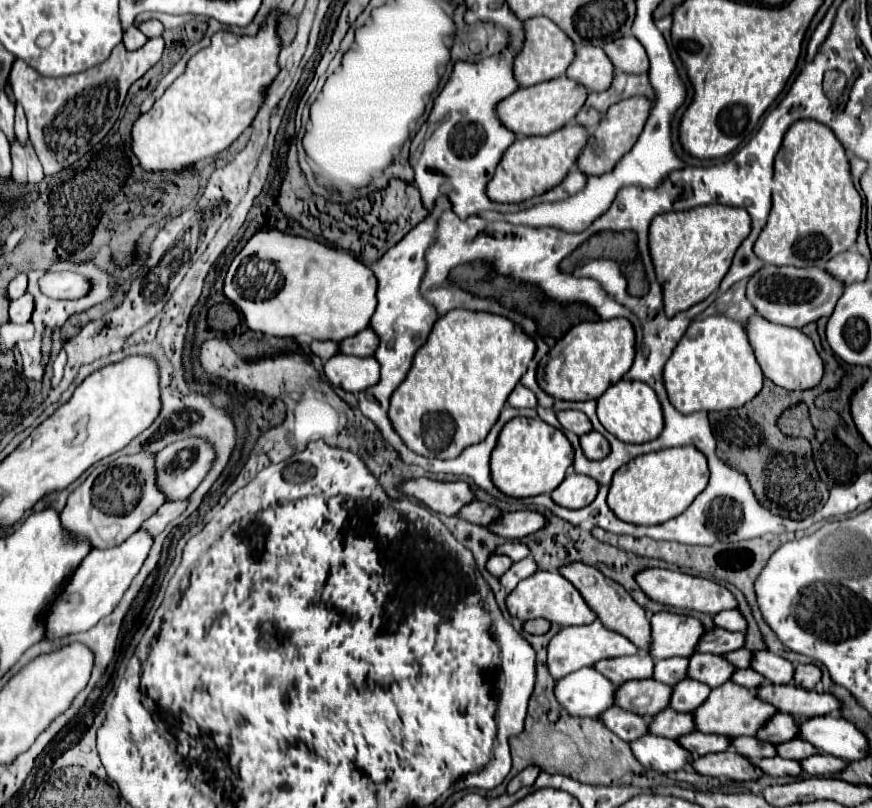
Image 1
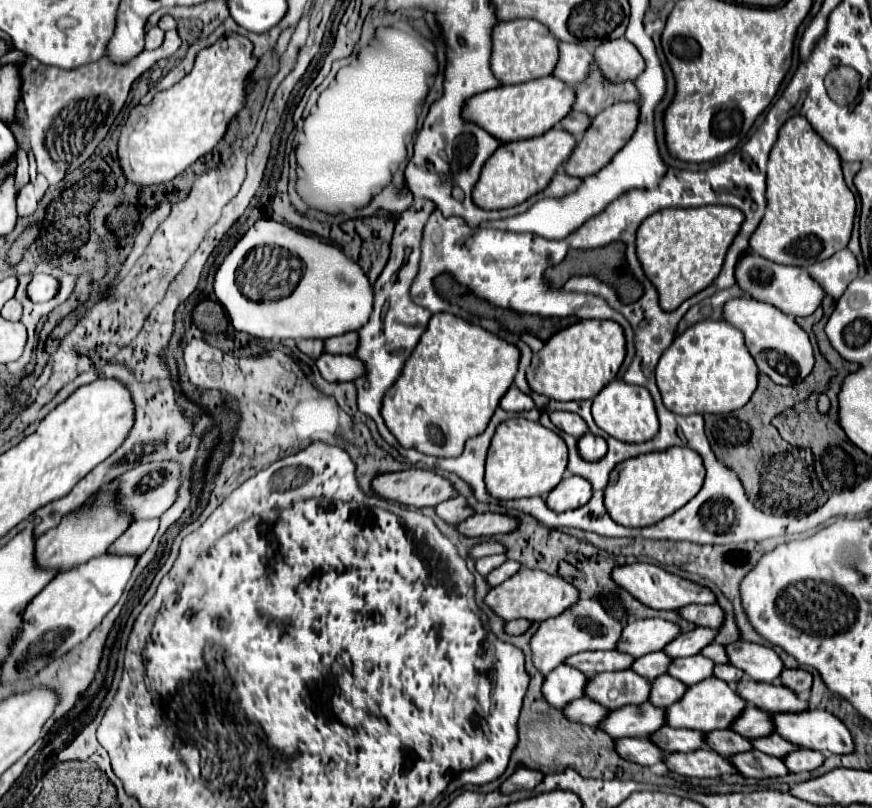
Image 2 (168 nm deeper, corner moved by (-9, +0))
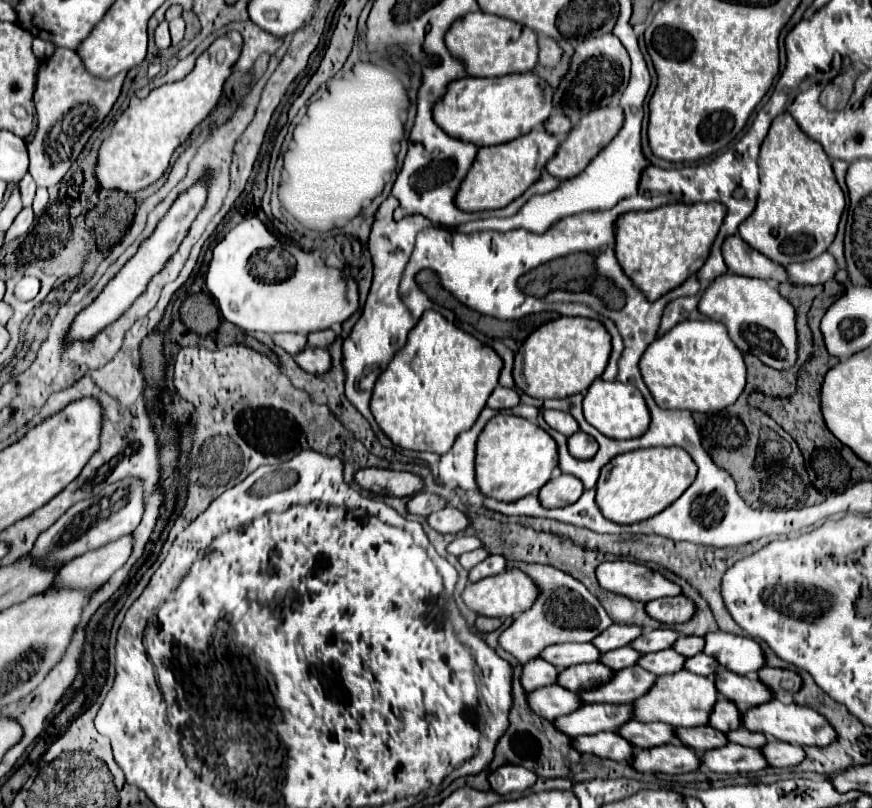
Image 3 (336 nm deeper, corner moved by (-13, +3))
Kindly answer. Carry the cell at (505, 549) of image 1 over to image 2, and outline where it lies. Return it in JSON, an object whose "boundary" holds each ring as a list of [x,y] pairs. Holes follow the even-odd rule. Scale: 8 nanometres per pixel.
{"boundary":[[[483,541],[479,545],[475,545],[471,551],[469,551],[475,559],[479,557],[487,557],[487,555],[499,555],[499,553],[507,553],[507,547],[501,547],[501,543],[497,541]]]}

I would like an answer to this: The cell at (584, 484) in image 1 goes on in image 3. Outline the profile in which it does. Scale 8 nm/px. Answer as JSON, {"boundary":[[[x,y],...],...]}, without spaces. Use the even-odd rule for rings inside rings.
{"boundary":[[[559,474],[539,490],[539,502],[543,504],[543,508],[561,508],[577,502],[581,494],[583,484],[579,478],[571,474]]]}

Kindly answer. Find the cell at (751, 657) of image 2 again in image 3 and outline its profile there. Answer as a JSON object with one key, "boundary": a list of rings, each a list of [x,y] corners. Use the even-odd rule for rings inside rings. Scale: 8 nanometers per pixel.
{"boundary":[[[717,630],[703,636],[703,640],[703,654],[713,656],[719,662],[719,666],[735,674],[755,674],[759,668],[765,666],[761,646],[753,638]]]}

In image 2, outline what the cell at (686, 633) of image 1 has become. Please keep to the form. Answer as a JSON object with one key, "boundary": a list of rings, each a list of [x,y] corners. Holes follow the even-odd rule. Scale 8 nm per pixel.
{"boundary":[[[639,619],[625,625],[617,649],[633,657],[649,655],[651,651],[663,651],[663,647],[667,647],[667,643],[677,639],[681,633],[681,627],[673,621]]]}

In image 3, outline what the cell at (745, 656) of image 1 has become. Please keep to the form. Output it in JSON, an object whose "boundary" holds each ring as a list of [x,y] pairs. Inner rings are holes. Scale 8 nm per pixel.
{"boundary":[[[681,636],[675,642],[675,652],[679,652],[681,656],[695,656],[703,650],[703,640],[699,636]]]}

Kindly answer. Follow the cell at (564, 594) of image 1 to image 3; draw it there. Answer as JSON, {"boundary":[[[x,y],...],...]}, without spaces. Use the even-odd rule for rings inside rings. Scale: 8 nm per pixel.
{"boundary":[[[505,570],[499,576],[487,576],[463,590],[463,602],[475,614],[517,616],[527,610],[539,594],[539,588],[519,570]]]}

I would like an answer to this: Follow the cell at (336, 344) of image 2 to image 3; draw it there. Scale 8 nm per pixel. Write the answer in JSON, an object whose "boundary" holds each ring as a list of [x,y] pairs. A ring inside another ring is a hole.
{"boundary":[[[323,330],[323,332],[311,332],[307,336],[307,344],[309,346],[321,346],[321,348],[327,348],[333,340],[335,340],[335,332],[333,330]]]}

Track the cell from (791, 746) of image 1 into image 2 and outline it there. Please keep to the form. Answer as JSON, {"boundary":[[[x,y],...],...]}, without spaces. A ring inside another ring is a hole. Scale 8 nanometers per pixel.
{"boundary":[[[769,735],[769,737],[763,737],[763,739],[753,739],[751,741],[753,747],[757,751],[763,751],[767,755],[775,755],[775,757],[785,757],[789,755],[791,751],[799,751],[801,747],[795,747],[791,743],[787,743],[787,739],[783,739],[781,735]]]}

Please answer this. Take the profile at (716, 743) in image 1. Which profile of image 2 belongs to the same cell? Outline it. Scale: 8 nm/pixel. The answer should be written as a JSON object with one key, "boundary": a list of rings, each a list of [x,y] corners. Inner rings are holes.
{"boundary":[[[661,727],[649,739],[655,745],[659,745],[665,753],[691,753],[707,745],[707,737],[701,731],[673,729],[673,727]]]}

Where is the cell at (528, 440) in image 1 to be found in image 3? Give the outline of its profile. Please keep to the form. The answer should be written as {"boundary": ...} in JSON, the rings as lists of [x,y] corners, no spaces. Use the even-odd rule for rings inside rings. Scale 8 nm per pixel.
{"boundary":[[[497,414],[485,424],[475,446],[475,482],[483,496],[501,502],[515,502],[535,490],[539,490],[557,468],[557,444],[525,418],[513,414]],[[503,480],[503,482],[501,482]]]}

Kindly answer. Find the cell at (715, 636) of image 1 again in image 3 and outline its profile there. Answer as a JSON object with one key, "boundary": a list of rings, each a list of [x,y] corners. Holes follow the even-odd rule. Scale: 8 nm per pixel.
{"boundary":[[[659,628],[659,630],[651,630],[645,632],[643,636],[639,636],[639,640],[633,640],[629,646],[635,648],[637,652],[657,652],[657,650],[665,650],[671,648],[671,644],[679,638],[679,634],[671,628]]]}

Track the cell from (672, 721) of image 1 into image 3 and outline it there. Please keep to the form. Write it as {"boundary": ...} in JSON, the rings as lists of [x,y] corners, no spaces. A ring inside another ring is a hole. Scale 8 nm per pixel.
{"boundary":[[[585,704],[575,712],[553,720],[555,728],[565,736],[577,738],[581,734],[615,732],[621,724],[631,720],[631,704]]]}

